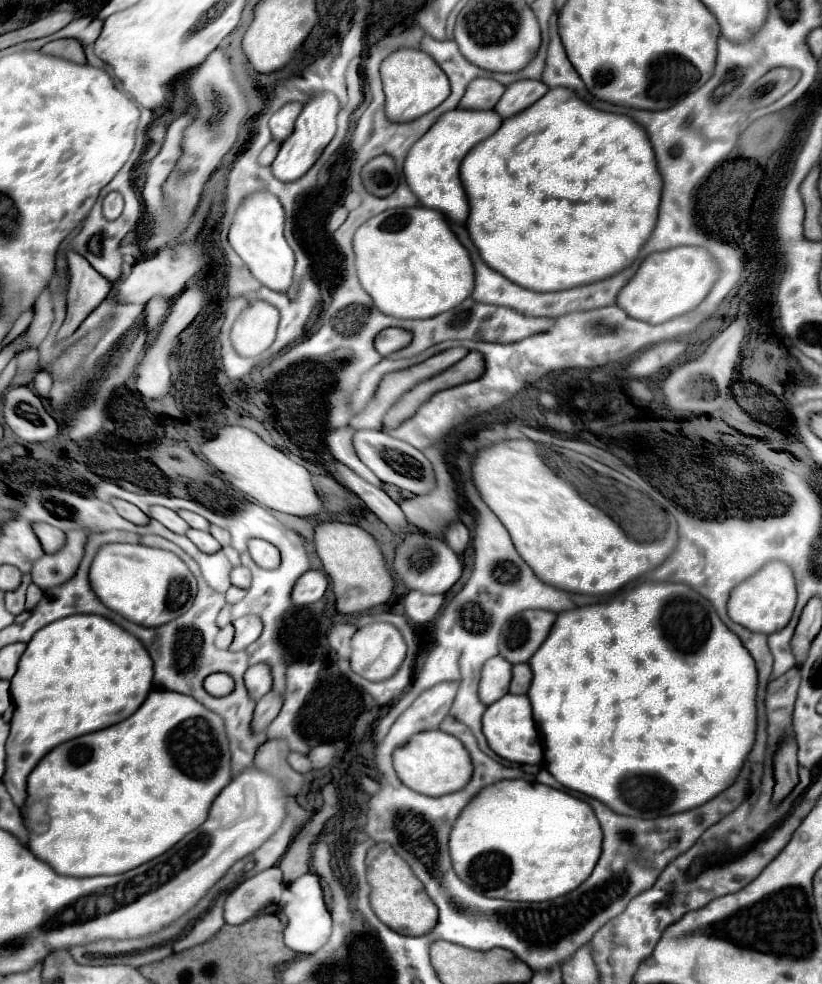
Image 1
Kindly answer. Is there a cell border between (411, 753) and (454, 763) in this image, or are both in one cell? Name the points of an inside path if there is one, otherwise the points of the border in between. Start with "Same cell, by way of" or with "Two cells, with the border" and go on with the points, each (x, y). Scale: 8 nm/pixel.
Same cell, by way of (433, 750)

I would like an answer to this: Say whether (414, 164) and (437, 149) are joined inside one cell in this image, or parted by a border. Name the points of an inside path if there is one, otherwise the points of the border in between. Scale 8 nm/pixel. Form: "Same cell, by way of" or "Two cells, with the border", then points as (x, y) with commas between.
Same cell, by way of (426, 161)

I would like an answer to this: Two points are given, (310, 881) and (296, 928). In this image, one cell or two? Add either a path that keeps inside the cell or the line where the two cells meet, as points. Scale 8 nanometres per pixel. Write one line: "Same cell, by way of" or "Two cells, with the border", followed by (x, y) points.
Same cell, by way of (309, 905)

